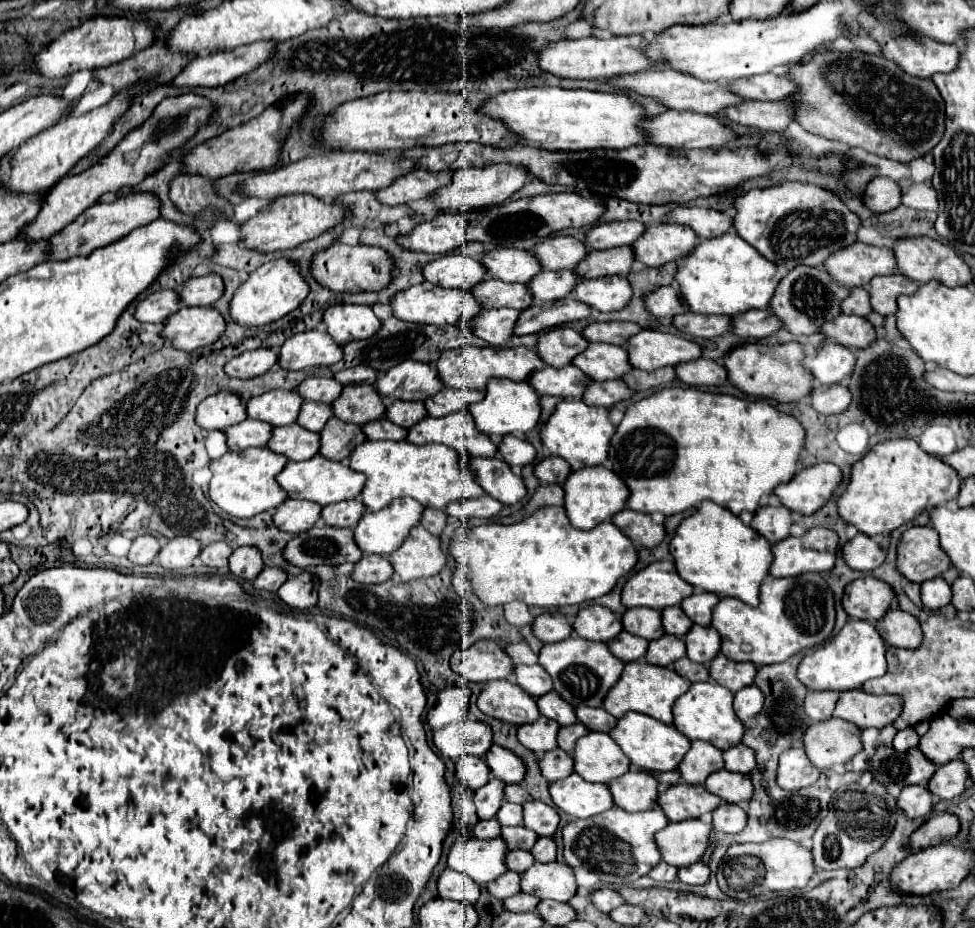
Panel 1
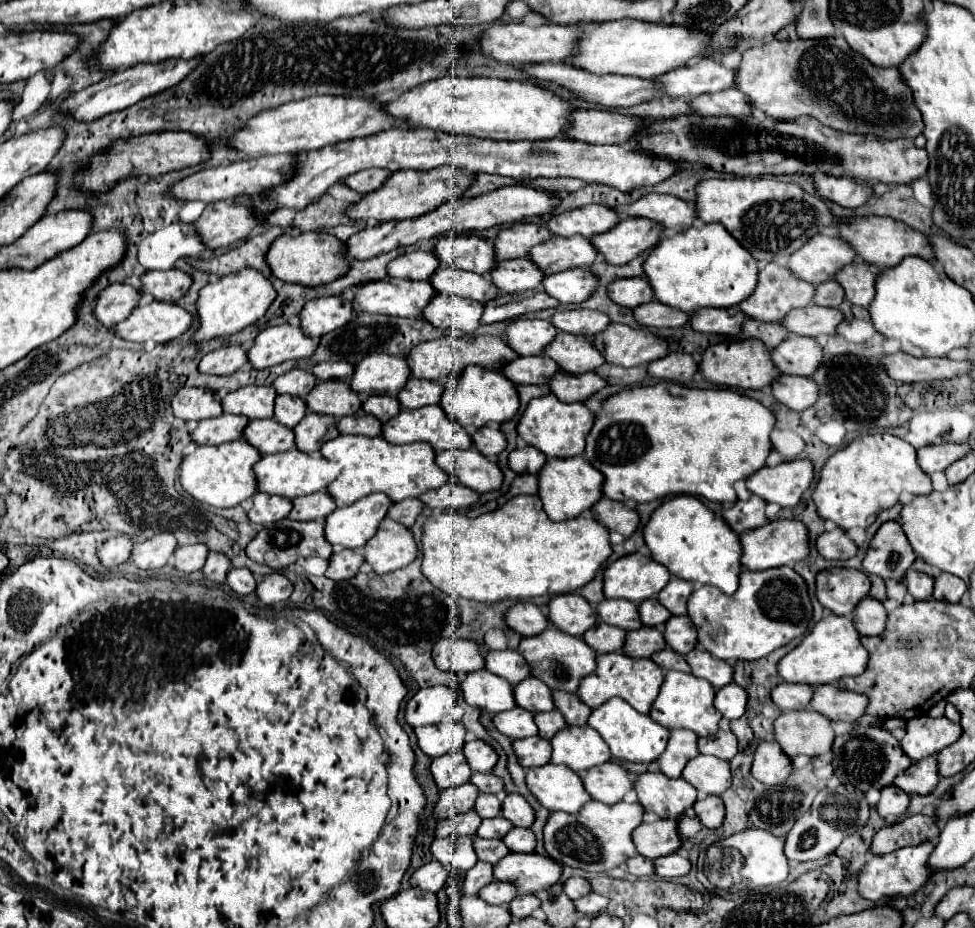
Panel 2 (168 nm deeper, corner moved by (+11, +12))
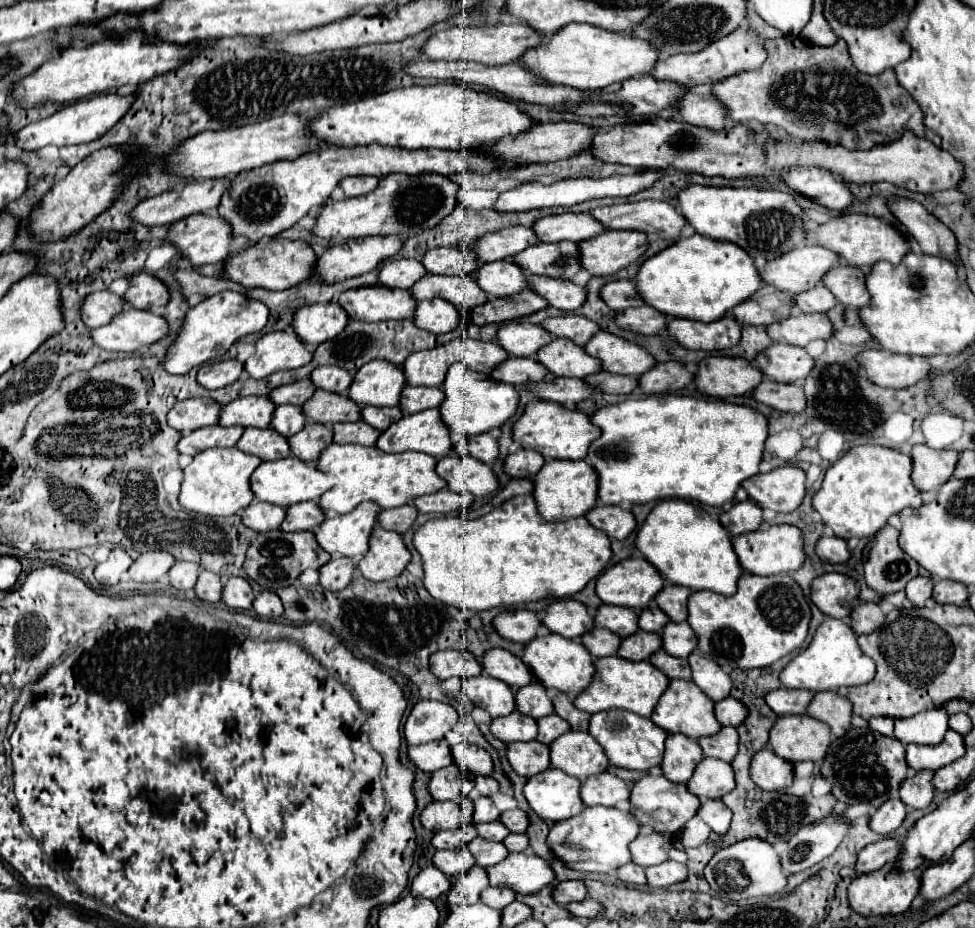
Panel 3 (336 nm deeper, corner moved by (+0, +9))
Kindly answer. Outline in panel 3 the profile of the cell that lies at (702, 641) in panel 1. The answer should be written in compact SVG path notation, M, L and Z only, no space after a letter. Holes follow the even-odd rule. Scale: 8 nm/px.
M668 622L662 630L662 648L670 654L670 656L678 656L678 658L686 658L694 648L696 648L696 638L694 632L690 630L688 622Z

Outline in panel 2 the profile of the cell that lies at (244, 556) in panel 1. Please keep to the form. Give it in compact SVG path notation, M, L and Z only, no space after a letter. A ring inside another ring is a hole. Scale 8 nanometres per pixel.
M211 551L209 557L207 557L207 563L203 567L203 573L205 573L205 579L207 581L213 581L213 583L225 583L225 577L231 569L231 559L223 553L217 553L217 551Z

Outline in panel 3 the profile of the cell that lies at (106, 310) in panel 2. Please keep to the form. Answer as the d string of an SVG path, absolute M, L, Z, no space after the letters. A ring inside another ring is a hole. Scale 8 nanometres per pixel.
M108 290L92 292L80 304L80 318L86 328L98 328L110 322L110 318L122 308L122 298L118 298L118 294L112 294Z

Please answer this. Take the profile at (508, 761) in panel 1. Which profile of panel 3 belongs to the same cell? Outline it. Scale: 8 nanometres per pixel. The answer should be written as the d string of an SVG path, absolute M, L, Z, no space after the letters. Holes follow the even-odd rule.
M456 744L452 746L452 756L454 756L454 762L462 768L464 774L484 774L488 776L492 770L494 770L494 764L492 764L492 758L486 750L474 746L474 744Z

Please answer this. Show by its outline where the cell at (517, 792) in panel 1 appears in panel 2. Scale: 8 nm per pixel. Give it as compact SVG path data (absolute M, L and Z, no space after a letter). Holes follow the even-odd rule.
M473 773L471 783L475 783L481 793L501 793L501 791L505 791L503 779L493 775L493 773Z

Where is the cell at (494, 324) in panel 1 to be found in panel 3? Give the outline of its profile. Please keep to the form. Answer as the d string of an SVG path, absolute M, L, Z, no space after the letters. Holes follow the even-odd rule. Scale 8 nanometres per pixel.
M442 298L418 302L414 310L414 324L420 330L428 330L432 334L456 330L462 322L464 322L462 312L456 306L450 306L450 302L442 302Z

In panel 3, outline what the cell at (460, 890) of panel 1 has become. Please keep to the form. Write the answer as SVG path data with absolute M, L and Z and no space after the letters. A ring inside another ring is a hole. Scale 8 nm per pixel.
M426 866L410 884L410 894L412 896L422 896L428 900L436 900L440 894L448 892L450 882L448 878L436 868L436 866Z

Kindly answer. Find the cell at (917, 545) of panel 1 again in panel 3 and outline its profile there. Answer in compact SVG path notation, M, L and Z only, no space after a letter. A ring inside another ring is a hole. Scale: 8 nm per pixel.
M890 524L882 526L864 564L866 584L880 596L888 596L904 590L916 576L918 564L898 546L898 530Z

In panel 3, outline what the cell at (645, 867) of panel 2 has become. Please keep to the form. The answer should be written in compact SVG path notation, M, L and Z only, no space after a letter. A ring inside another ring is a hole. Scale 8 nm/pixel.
M630 862L630 864L624 864L616 870L618 878L622 882L628 882L628 884L646 884L646 874L644 874L644 868Z

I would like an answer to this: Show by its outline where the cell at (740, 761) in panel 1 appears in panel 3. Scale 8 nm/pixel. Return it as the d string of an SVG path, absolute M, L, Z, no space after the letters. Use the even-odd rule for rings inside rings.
M728 726L728 728L722 728L720 732L716 732L712 736L698 738L698 744L700 744L704 756L732 762L736 752L738 752L738 732L736 732L736 728Z

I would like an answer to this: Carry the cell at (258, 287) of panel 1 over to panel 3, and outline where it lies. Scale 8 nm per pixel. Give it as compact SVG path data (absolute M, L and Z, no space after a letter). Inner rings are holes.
M230 290L220 292L186 312L182 328L176 334L174 342L168 346L166 356L160 360L160 364L168 374L186 374L188 370L208 360L220 358L238 338L260 332L266 326L266 322L268 322L268 310L262 302L250 300L240 292L230 292Z

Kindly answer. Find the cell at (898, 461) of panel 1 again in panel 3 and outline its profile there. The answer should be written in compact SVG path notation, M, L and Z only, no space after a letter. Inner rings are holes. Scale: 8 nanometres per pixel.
M876 444L850 448L840 460L836 460L826 470L824 482L812 498L812 508L822 516L822 522L834 530L834 536L844 540L852 536L858 536L858 538L874 536L886 524L888 516L898 514L904 508L918 508L918 506L922 506L922 498L920 498L920 492L914 490L914 484L910 482L910 456L892 448L876 446Z

